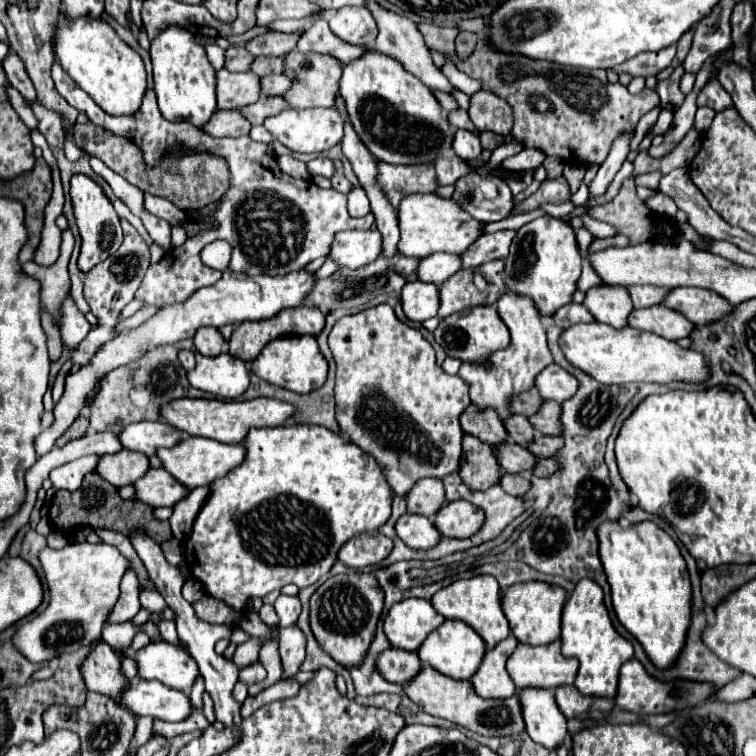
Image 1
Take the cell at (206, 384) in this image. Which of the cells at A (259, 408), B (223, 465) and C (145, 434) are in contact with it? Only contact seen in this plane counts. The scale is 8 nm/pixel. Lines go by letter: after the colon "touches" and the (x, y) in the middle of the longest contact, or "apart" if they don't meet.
A: touches (225, 399)
B: apart
C: apart

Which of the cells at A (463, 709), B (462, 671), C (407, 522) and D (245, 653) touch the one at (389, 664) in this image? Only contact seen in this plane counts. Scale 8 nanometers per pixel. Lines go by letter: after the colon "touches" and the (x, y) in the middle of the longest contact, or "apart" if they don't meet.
A: touches (413, 676)
B: touches (419, 658)
C: apart
D: apart

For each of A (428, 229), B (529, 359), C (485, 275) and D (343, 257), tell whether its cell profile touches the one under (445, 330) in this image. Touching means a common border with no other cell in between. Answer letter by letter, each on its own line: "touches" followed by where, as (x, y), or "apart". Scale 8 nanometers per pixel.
A: apart
B: touches (498, 349)
C: touches (467, 308)
D: apart

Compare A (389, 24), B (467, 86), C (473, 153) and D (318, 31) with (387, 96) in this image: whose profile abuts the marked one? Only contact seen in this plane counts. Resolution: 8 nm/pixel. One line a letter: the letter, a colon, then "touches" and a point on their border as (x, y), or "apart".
A: touches (404, 68)
B: apart
C: touches (453, 140)
D: touches (358, 57)

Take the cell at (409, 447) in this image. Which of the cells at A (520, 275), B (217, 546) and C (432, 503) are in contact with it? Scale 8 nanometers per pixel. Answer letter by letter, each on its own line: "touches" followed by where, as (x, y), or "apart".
A: apart
B: touches (372, 456)
C: touches (419, 480)

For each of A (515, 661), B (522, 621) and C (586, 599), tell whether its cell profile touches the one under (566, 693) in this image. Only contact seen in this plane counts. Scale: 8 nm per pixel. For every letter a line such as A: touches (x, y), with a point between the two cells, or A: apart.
A: touches (563, 684)
B: apart
C: touches (581, 692)

